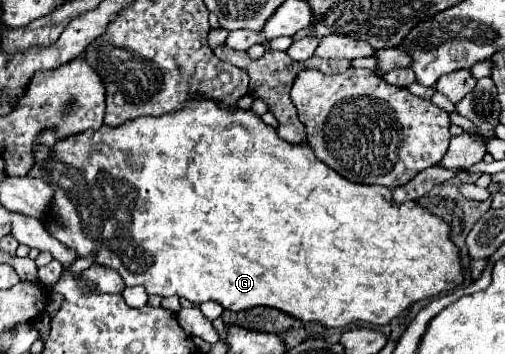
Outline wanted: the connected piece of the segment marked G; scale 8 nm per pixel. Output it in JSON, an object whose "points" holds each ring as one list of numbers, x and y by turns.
{"points":[[203,99,197,101,189,101,185,103,185,109,183,111,175,111,175,113,169,113,169,115,161,115,161,117,139,117,139,119,133,119,133,121,127,121,119,127,107,127,103,125,99,131,85,131,85,133,79,133,79,135,73,135,73,137,67,137,67,139,61,139,53,149,49,147,37,147,37,153,35,153,35,167,31,169,29,173,31,177,41,177,45,179,49,185,53,185,55,189,55,199,53,199,53,205,51,205,51,215,53,219,59,223,55,227,51,227,51,235,55,235,61,243,65,243,67,247,75,249,79,253,79,257,85,257,87,253,91,251,97,251,97,259,95,263,103,265,103,267,111,267,115,271,119,271,119,275,123,277,125,285,127,287,133,287,133,285,143,285,147,289,149,295,159,295,159,297,171,297,171,295,177,295,177,297,183,297,195,305,199,303,205,303,205,301,217,301,223,309,231,309,231,311,245,311,245,309,251,309,251,307,257,307,257,305,265,305,265,307,273,307,273,309,279,309,303,323,319,323,323,327,347,327,355,321,365,321,365,323,371,323,371,325,389,325,391,319,395,319,399,313,403,313,407,307,411,307,415,301,421,301,421,299,431,299,439,293,447,293,451,291,453,287,461,285,463,283,463,267,461,267,461,255,459,255,459,249,453,241,449,241,449,225,439,219,437,215,429,213,425,207,413,203,413,201,407,201,407,203,393,203,391,201,391,189,389,187,381,187,381,185,359,185,359,183,351,183,347,181,345,177,341,177,339,173,335,173,333,169,329,169,323,161,319,161,313,153,313,149,307,145,307,143,301,143,301,145,289,145,285,143,283,139,277,137,275,129,265,125,253,111,243,111,243,109,237,109,237,111,229,111,221,105,217,105,215,101,211,99]]}

